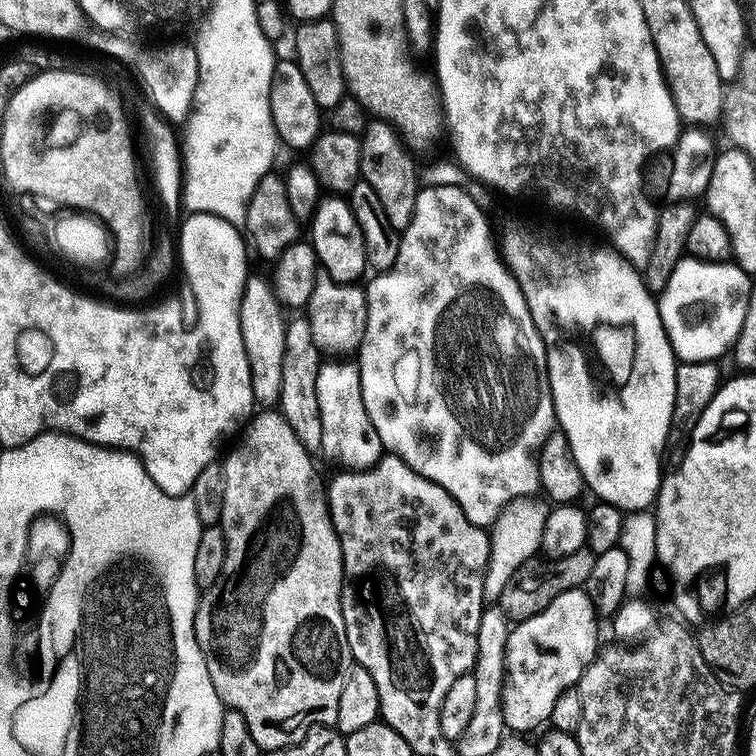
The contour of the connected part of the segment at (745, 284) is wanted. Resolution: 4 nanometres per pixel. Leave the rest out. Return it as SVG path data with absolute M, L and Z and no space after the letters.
M685 258L678 262L674 274L670 274L670 282L666 282L663 292L659 293L660 317L672 350L677 361L683 362L716 362L724 351L735 345L744 325L748 300L754 295L752 289L753 277L743 272L735 262L712 264L708 260L693 260Z

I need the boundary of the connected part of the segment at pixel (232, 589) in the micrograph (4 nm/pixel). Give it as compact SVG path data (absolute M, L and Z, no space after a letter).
M260 410L243 425L239 433L240 441L236 449L222 460L224 473L224 501L220 507L218 527L226 538L226 558L222 562L222 570L218 578L208 588L203 589L196 605L196 621L194 630L196 641L206 658L206 666L210 670L210 682L214 682L214 690L218 690L220 699L233 712L240 712L246 718L246 726L250 726L250 734L254 734L254 742L265 753L272 753L279 748L295 748L308 737L314 726L332 726L338 718L338 706L342 698L342 686L346 686L346 674L354 663L352 651L346 638L346 622L342 618L342 602L340 595L344 589L344 559L340 549L340 536L332 524L332 513L328 510L325 489L320 488L320 480L316 477L316 468L312 465L313 457L294 438L294 430L286 422L286 418L276 410Z

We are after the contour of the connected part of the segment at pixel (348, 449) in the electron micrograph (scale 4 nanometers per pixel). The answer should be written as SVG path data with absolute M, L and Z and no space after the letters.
M352 362L321 363L318 374L318 410L322 414L322 446L320 452L328 460L341 464L344 470L367 470L375 468L385 447L366 414L362 402L360 369Z

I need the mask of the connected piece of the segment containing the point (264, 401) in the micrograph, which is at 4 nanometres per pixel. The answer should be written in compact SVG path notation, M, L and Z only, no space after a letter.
M256 274L249 275L244 286L244 297L240 300L240 325L242 342L246 346L246 358L250 362L248 385L252 388L252 399L260 406L279 405L282 394L282 354L284 353L284 330L286 316L272 291L272 285Z

